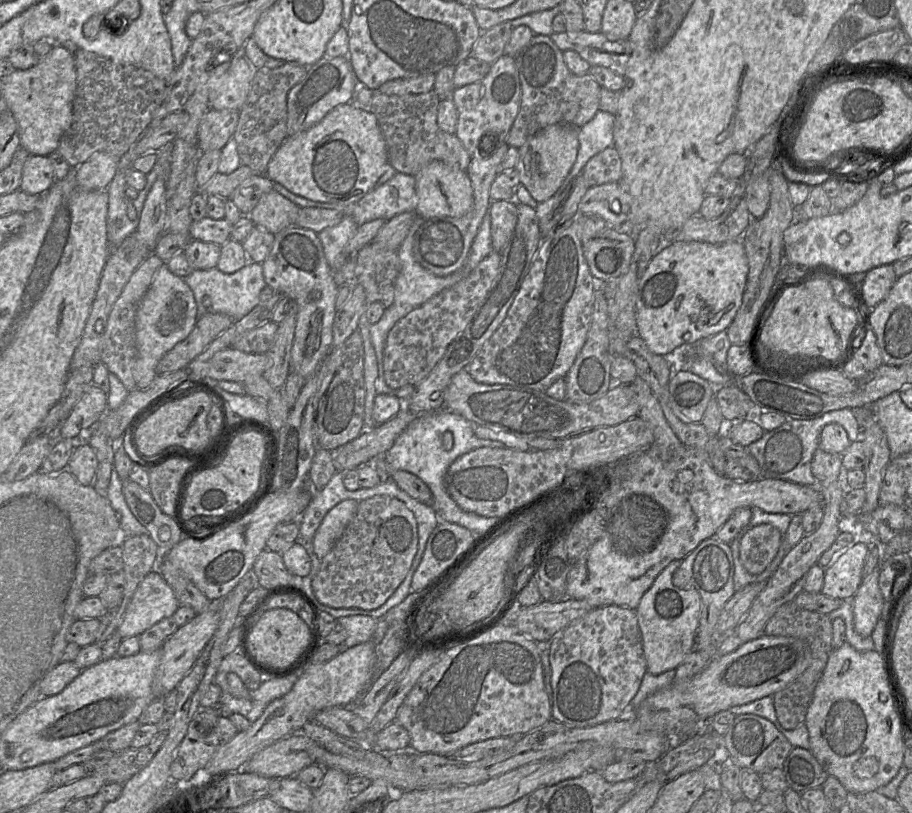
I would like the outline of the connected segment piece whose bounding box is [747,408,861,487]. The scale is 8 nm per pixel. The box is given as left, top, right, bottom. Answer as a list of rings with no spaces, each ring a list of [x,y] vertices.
[[[851,408],[833,410],[820,417],[810,420],[787,420],[780,427],[765,431],[763,436],[747,446],[749,452],[756,458],[766,479],[778,479],[801,485],[819,487],[819,482],[811,471],[811,462],[819,447],[819,437],[823,428],[831,423],[844,427],[850,442],[861,440],[861,429]]]

